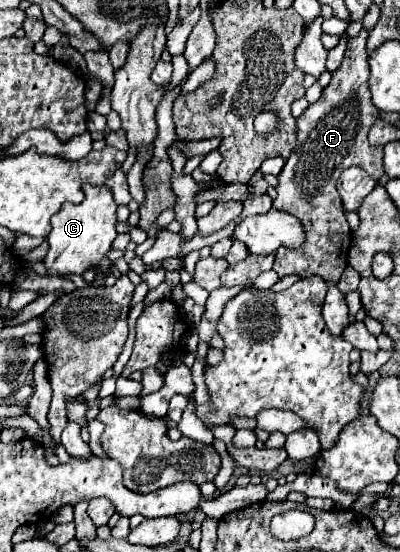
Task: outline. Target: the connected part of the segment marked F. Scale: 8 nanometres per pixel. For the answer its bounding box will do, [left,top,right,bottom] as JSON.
[273,29,383,283]

